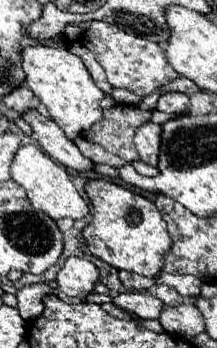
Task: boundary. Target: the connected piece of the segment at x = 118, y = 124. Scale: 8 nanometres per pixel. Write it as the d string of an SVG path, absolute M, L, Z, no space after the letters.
M115 104L103 110L103 120L95 124L89 132L85 132L85 138L121 156L127 162L135 162L139 160L139 154L135 150L133 136L135 130L149 120L151 120L149 110L129 104Z

